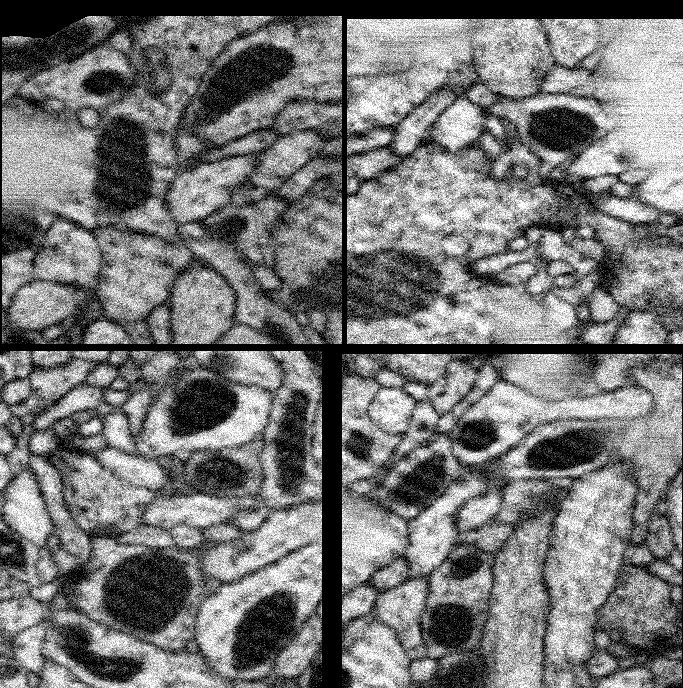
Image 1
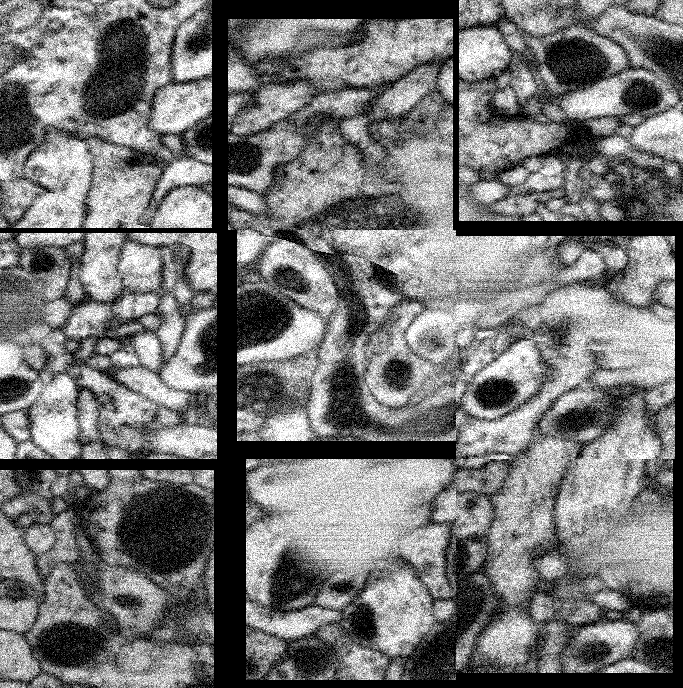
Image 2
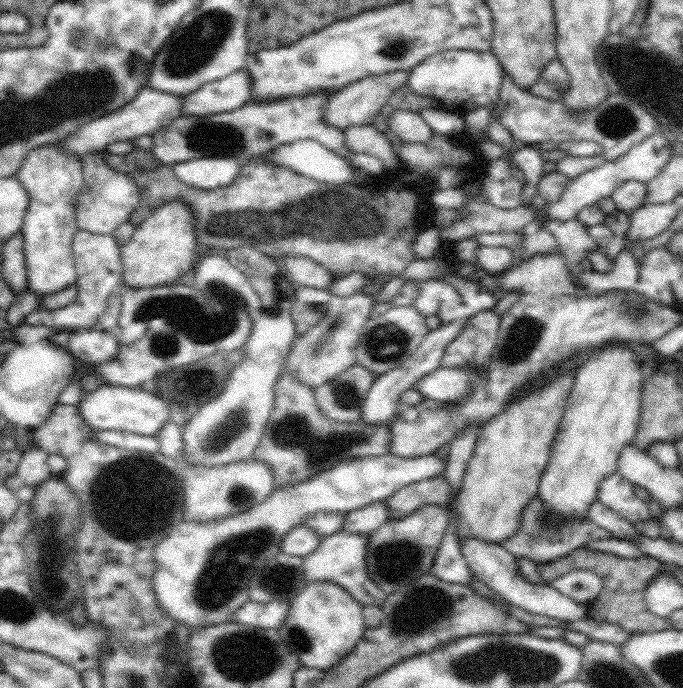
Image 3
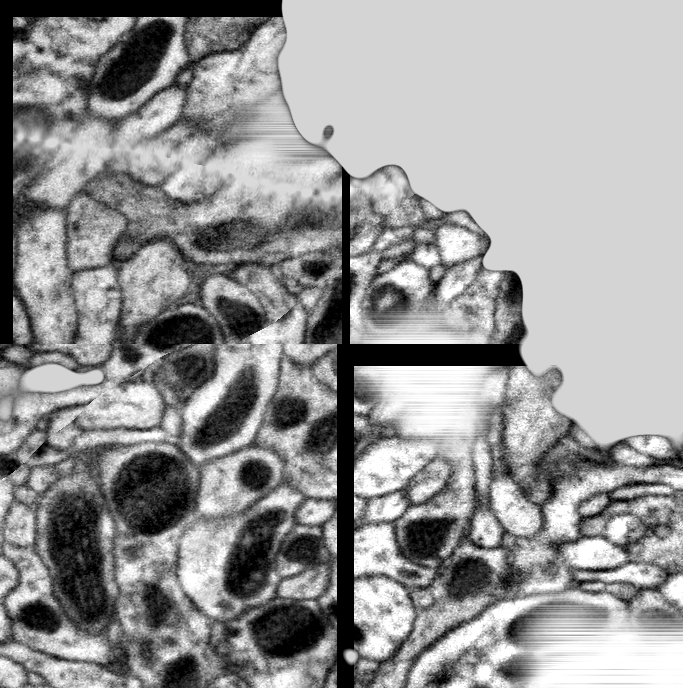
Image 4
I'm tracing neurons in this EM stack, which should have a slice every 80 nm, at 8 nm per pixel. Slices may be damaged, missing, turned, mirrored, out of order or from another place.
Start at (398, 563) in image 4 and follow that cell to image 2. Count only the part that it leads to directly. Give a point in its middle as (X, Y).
(426, 548)

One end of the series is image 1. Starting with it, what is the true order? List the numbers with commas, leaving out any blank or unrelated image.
1, 2, 3, 4

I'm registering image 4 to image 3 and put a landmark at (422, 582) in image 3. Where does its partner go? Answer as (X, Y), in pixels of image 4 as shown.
(464, 552)

